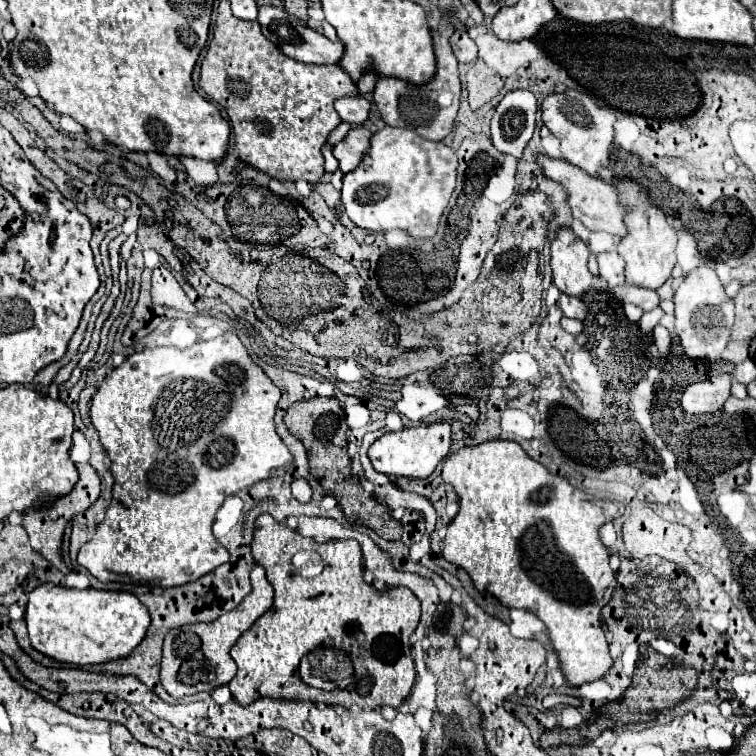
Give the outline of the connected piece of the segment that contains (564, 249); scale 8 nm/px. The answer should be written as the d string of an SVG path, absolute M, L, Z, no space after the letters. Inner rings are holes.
M561 227L551 243L551 269L553 269L553 283L567 295L583 295L591 283L593 275L587 269L589 259L589 245L577 235Z

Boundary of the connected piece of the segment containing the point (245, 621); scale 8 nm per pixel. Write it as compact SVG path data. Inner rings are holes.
M255 565L251 571L251 585L253 591L233 611L211 623L183 625L167 633L161 661L161 683L171 697L179 699L199 691L213 691L221 685L227 685L235 677L237 667L229 655L231 647L243 635L243 631L247 631L273 605L273 587L267 581L265 569L261 565Z

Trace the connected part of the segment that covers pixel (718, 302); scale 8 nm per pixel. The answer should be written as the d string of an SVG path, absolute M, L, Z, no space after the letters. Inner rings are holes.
M701 265L701 267L693 269L677 287L673 301L675 301L677 335L681 339L681 345L683 345L687 356L710 362L721 357L721 353L727 347L727 341L731 337L735 301L725 295L725 287L719 281L715 269L709 265ZM686 326L687 337L685 337Z

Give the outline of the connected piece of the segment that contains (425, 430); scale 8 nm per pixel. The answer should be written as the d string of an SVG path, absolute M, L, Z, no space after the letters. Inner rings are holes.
M433 423L433 425L401 429L401 431L379 437L369 447L369 459L375 467L375 471L379 471L379 473L425 479L435 471L439 461L443 461L447 457L449 447L451 447L451 425L449 423Z

